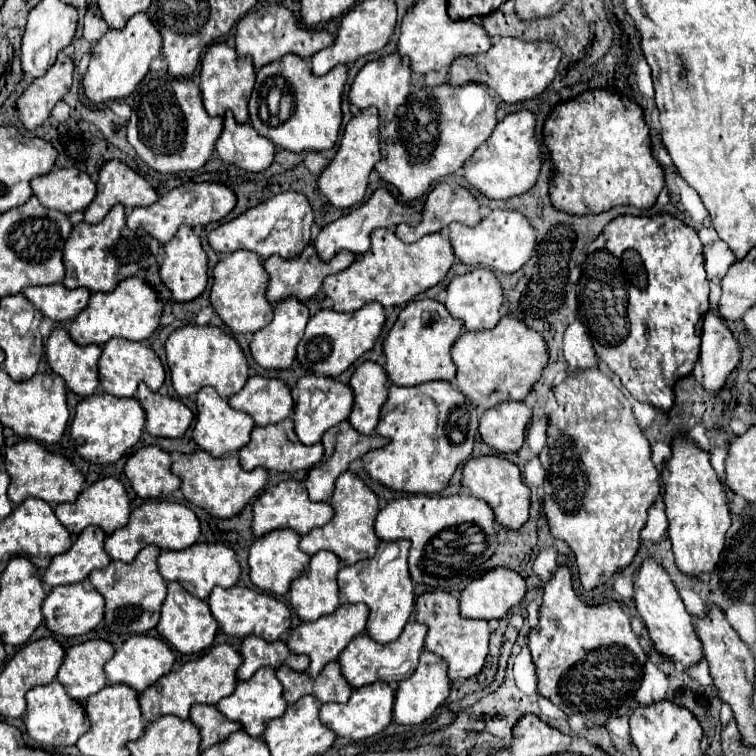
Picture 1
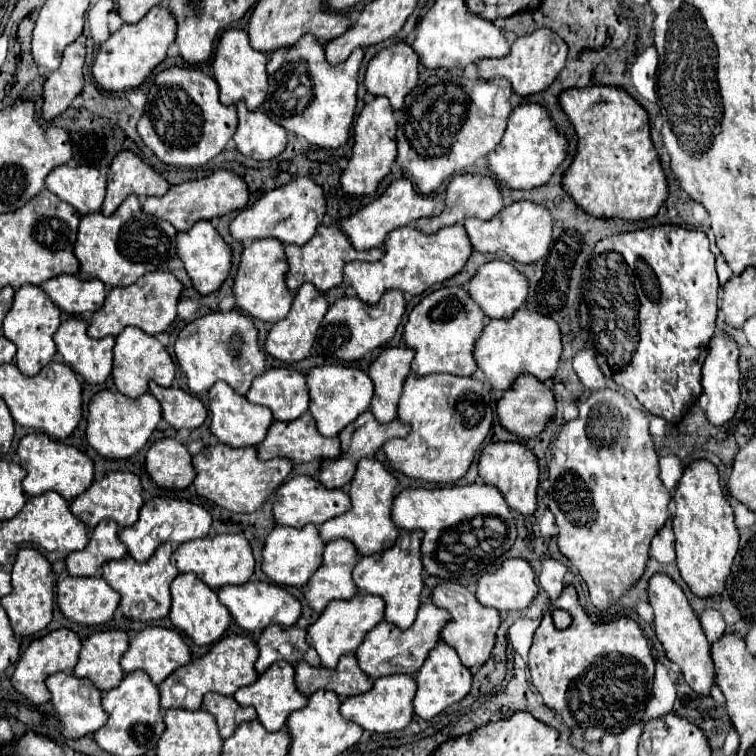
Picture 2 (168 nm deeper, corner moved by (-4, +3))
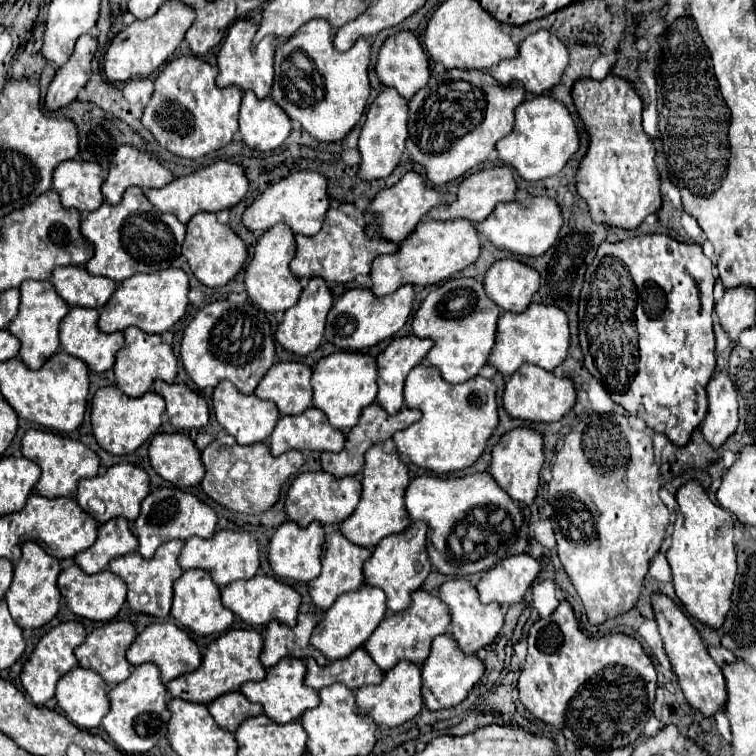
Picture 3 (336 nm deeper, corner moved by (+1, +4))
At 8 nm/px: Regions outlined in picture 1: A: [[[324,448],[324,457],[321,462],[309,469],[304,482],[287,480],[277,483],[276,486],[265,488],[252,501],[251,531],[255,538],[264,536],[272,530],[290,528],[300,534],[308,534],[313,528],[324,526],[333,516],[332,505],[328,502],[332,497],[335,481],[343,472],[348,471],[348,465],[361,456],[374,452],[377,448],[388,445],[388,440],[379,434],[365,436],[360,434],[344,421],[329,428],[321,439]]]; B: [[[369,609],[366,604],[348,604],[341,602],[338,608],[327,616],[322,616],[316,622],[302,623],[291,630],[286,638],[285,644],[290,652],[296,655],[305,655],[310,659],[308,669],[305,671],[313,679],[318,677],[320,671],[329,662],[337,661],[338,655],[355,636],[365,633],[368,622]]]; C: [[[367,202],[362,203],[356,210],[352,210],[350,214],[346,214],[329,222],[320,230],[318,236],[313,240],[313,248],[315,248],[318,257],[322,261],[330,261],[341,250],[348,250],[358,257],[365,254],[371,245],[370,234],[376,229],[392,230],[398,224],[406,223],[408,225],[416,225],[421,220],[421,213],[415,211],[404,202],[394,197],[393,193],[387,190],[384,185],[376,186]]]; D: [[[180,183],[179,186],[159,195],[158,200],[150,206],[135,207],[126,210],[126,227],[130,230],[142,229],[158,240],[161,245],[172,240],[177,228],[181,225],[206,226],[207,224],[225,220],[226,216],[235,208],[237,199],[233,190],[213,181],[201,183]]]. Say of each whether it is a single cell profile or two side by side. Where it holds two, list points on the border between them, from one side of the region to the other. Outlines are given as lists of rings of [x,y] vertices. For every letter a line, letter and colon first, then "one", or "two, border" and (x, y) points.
A: two, border (303, 482), (307, 496), (312, 501), (327, 502)
B: one
C: one
D: one

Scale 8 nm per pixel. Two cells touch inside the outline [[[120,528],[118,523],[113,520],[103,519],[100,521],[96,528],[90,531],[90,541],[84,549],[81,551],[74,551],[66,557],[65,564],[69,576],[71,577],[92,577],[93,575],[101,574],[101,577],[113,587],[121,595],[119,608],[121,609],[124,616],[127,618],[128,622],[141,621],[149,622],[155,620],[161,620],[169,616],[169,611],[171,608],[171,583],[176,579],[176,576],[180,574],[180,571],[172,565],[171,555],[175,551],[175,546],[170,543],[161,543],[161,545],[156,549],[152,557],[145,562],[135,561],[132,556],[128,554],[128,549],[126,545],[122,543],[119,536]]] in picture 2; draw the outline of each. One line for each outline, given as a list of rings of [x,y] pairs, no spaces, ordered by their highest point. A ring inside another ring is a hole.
[[[103,519],[90,531],[90,541],[81,551],[66,557],[65,564],[71,577],[92,577],[101,572],[105,561],[122,559],[128,554],[119,536],[120,528],[113,520]]]
[[[161,543],[152,557],[145,562],[135,561],[126,554],[122,559],[105,561],[101,568],[101,577],[121,595],[119,608],[128,622],[149,622],[161,620],[169,616],[171,608],[171,583],[180,574],[172,565],[171,555],[175,546],[170,543]]]

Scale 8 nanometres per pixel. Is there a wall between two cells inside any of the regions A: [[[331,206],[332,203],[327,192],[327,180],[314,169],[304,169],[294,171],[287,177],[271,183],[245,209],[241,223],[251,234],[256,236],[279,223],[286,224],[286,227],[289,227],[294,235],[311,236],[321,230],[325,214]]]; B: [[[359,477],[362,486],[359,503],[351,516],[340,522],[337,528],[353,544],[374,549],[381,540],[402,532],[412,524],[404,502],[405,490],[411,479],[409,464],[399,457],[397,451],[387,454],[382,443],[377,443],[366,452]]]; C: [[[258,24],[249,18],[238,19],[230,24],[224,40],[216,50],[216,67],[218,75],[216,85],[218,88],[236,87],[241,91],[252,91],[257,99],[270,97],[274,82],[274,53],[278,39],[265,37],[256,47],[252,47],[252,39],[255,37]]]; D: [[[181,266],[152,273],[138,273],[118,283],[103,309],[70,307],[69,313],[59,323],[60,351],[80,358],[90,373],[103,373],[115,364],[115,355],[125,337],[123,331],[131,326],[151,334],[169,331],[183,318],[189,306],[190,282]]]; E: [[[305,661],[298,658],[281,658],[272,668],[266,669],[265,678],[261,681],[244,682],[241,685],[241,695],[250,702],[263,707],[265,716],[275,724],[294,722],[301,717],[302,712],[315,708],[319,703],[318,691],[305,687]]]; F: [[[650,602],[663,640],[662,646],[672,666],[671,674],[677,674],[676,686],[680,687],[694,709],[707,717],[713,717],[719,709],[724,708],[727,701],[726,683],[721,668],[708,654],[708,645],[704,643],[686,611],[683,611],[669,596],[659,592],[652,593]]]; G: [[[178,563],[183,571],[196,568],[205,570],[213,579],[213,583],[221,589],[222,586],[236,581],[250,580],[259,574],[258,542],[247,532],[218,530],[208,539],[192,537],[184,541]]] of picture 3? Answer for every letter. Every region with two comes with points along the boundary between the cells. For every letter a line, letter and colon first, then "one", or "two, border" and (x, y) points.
A: one
B: one
C: one
D: two, border (100, 311), (96, 319), (96, 325), (101, 331), (122, 331)
E: one
F: one
G: one

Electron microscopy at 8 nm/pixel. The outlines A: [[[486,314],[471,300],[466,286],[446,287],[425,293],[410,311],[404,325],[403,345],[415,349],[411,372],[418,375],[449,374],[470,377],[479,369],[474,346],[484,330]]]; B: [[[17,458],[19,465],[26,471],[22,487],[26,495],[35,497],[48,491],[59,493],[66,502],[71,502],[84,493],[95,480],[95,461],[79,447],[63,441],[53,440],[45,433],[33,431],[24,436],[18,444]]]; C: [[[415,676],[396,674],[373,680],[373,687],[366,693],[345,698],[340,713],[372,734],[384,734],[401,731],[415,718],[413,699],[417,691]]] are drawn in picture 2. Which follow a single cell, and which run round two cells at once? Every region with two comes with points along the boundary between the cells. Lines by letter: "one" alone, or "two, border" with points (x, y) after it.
A: one
B: one
C: one

